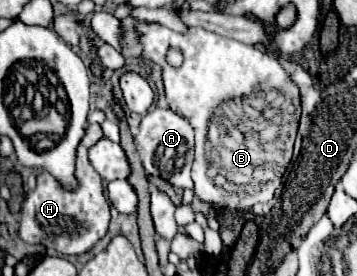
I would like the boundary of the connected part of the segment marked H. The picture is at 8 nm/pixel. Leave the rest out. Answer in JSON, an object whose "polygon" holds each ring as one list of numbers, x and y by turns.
{"polygon":[[98,123,88,125,86,135,78,147,78,179,82,187,78,191,62,191,54,179,50,179,48,171,38,173,36,189,26,195,22,203,22,219,20,219,20,239,26,243,40,243,48,249,56,249,62,255,80,255,92,249,108,231,110,223,110,203,106,201,102,177,88,161,88,149,96,145,104,137,102,127]]}

